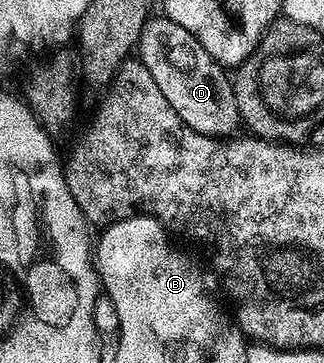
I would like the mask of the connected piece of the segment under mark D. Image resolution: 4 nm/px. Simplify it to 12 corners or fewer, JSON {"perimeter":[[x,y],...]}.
{"perimeter":[[147,20],[136,53],[192,131],[239,132],[234,83],[192,31]]}

